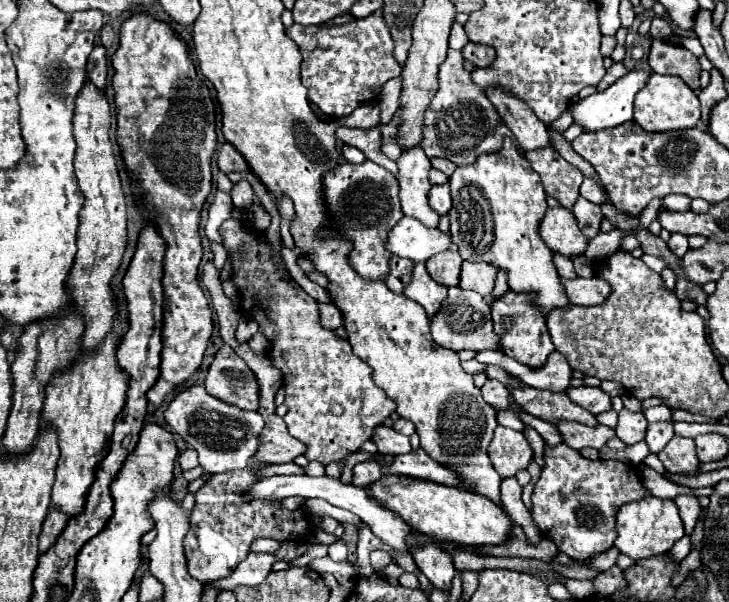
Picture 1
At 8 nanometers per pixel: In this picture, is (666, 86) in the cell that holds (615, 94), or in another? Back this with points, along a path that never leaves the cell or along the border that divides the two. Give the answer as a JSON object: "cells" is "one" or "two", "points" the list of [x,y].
{"cells":"two","points":[[633,120],[634,101],[636,95],[641,90],[643,90],[643,88],[648,84],[648,79],[653,75],[653,73]]}

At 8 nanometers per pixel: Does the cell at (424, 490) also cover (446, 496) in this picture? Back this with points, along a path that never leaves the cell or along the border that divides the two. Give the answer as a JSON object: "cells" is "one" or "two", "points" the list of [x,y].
{"cells":"one","points":[[431,503]]}

